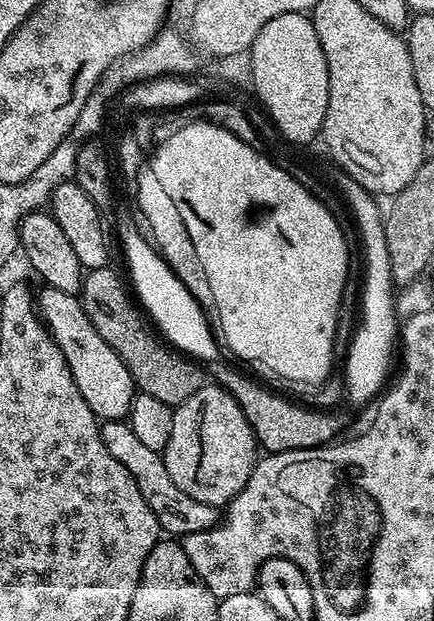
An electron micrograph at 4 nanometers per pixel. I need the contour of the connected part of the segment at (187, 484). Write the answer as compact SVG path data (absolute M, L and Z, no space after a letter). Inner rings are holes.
M215 381L205 382L183 405L173 410L174 426L170 441L162 452L170 481L190 493L194 501L202 501L217 509L232 502L250 481L250 473L258 462L258 444L246 413L232 394Z

